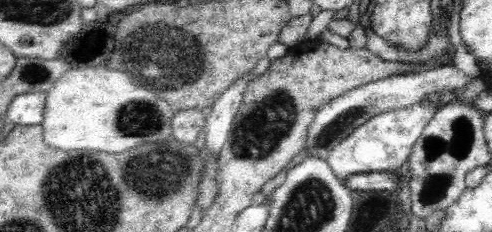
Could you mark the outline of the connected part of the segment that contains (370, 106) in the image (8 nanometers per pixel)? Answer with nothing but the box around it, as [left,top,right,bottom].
[298,67,470,159]

